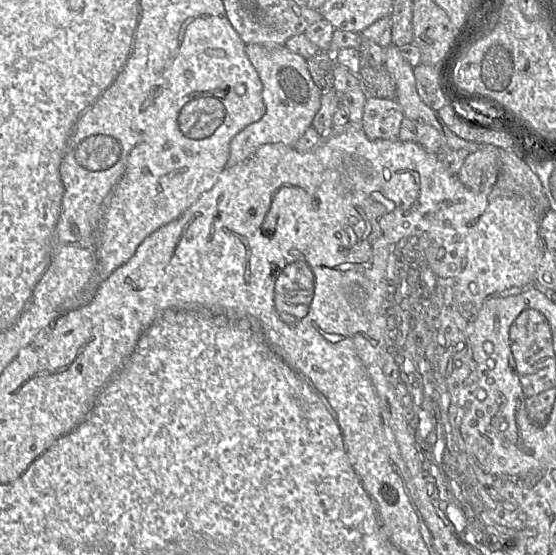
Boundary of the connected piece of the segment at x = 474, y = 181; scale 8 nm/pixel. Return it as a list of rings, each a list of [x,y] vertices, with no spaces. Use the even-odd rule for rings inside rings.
[[[485,145],[465,158],[457,176],[466,188],[482,192],[495,185],[501,169],[499,149],[494,145]]]

